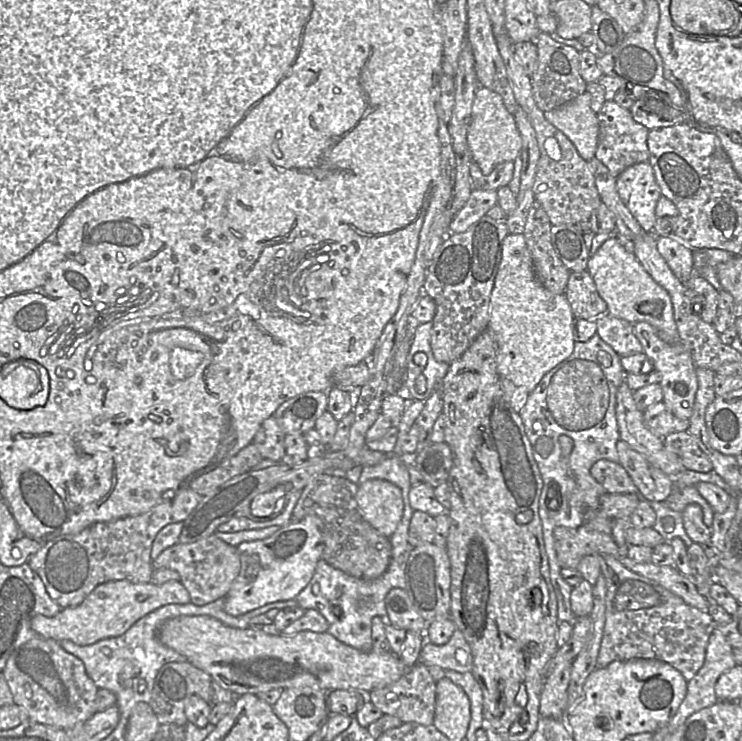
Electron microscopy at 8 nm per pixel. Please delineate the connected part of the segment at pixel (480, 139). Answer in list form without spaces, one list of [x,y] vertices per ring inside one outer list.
[[[484,86],[477,89],[473,101],[467,146],[472,161],[477,164],[483,175],[488,175],[500,163],[515,161],[522,150],[522,139],[513,114],[506,108],[498,93]]]

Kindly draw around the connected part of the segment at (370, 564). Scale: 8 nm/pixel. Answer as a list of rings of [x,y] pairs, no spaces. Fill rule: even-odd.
[[[321,474],[312,478],[301,490],[290,523],[307,515],[317,516],[323,523],[323,552],[321,558],[332,567],[356,578],[372,580],[380,577],[391,561],[390,537],[382,535],[361,515],[356,502],[358,483],[347,477]]]

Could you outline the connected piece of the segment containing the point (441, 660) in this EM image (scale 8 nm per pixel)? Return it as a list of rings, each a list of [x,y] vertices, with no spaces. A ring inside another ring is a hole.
[[[456,629],[449,641],[443,645],[425,641],[418,663],[464,673],[472,670],[473,655],[464,635]]]

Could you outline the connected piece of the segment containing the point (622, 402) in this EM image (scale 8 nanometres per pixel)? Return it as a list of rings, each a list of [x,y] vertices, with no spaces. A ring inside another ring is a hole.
[[[626,381],[622,382],[616,396],[616,418],[620,439],[642,454],[653,466],[661,469],[671,477],[676,477],[685,470],[680,457],[665,445],[663,438],[653,434],[645,426],[643,416],[643,411],[636,404],[634,391],[632,391]]]

